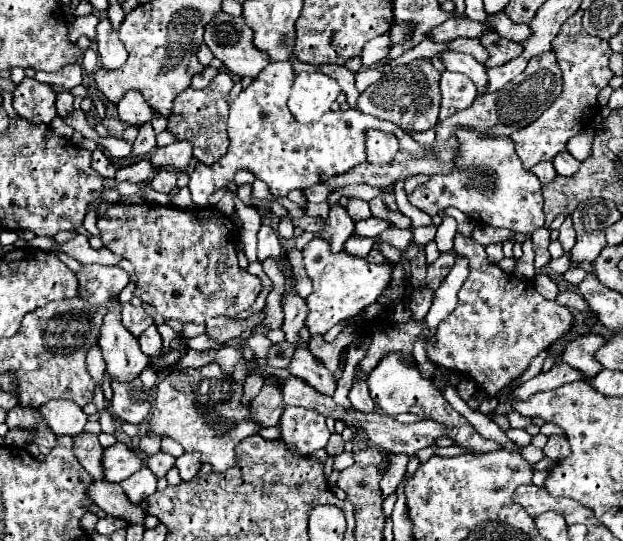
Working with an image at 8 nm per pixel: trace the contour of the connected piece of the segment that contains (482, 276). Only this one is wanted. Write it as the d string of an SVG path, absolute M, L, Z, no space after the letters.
M456 235L454 247L462 251L468 259L470 275L464 281L462 289L458 291L458 305L456 309L438 325L436 331L436 343L432 347L426 347L428 361L432 361L438 367L444 367L448 371L460 371L462 375L468 375L476 381L478 387L488 397L498 395L512 379L520 377L530 361L546 347L550 347L554 341L558 341L562 335L566 335L572 327L572 313L552 301L546 300L534 287L526 287L524 279L518 279L514 275L504 273L500 267L492 265L486 257L486 251L482 245L478 245L474 239L466 239L462 235Z

